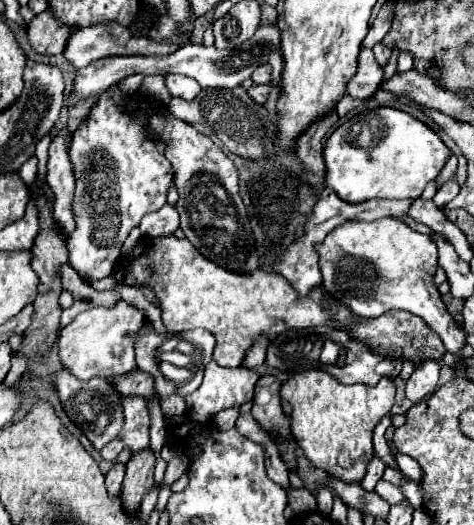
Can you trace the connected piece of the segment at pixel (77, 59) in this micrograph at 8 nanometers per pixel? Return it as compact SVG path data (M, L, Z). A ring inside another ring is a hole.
M97 23L91 27L83 27L83 29L75 29L67 41L65 47L65 57L69 63L73 63L77 69L87 67L91 63L95 63L97 59L103 57L111 57L111 55L167 55L173 53L173 49L177 47L169 47L169 43L161 43L161 47L157 47L155 43L149 43L147 37L135 37L129 33L127 27L123 27L121 23Z

